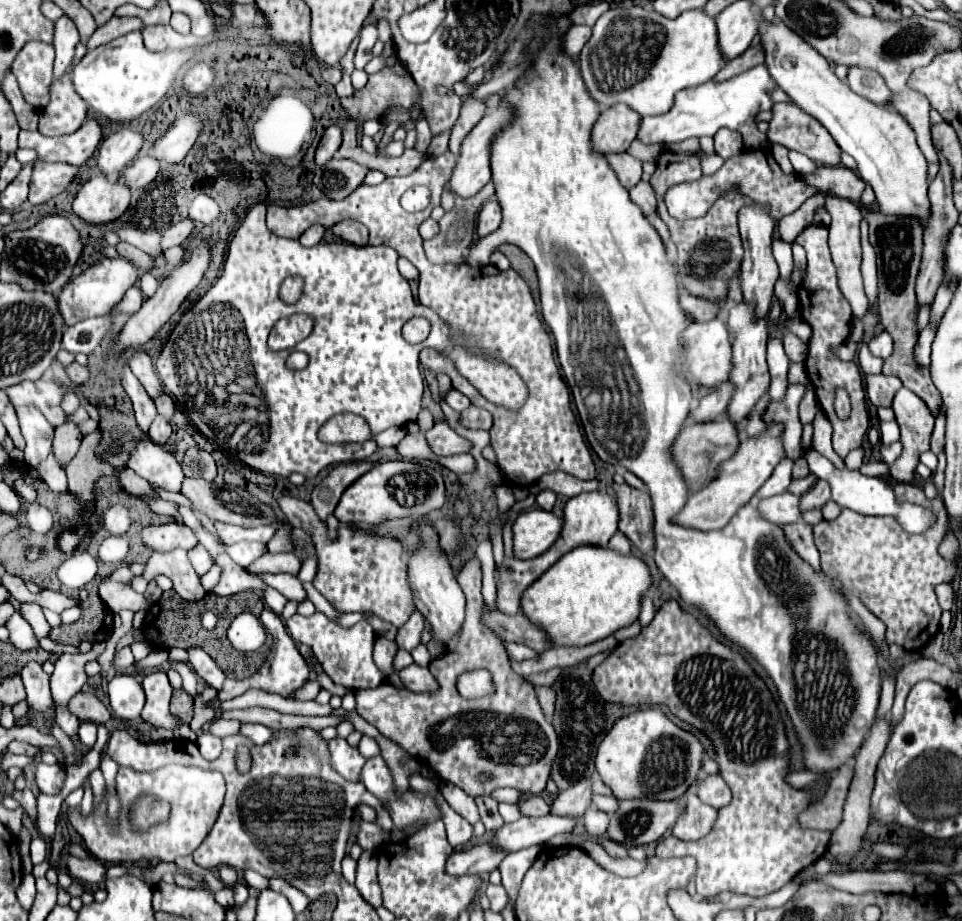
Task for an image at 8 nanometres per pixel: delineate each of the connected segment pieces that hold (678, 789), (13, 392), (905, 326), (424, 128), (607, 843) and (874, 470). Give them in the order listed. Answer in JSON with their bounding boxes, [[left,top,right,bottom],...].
[[594,708,702,800],[6,380,68,428],[866,212,942,416],[414,118,432,154],[602,836,628,858],[859,462,890,477]]

